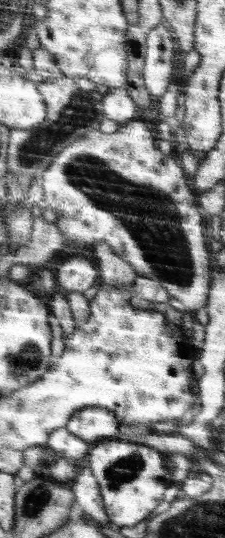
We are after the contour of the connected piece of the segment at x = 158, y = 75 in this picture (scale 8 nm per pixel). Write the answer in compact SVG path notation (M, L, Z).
M161 23L146 37L144 86L150 100L157 105L162 94L173 83L173 55L177 51L175 38L169 28Z

